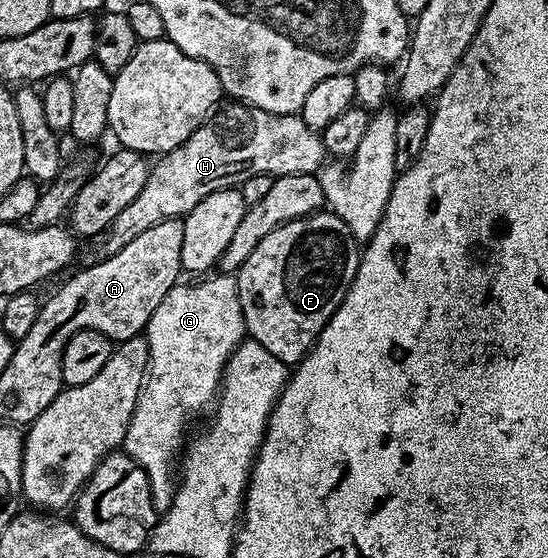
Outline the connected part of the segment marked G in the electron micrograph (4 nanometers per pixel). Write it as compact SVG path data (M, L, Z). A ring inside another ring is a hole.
M215 273L207 278L211 277L212 279L207 279L196 287L183 281L169 289L169 293L165 293L165 301L161 301L161 305L153 309L153 317L149 317L147 322L147 378L143 380L139 400L123 438L122 450L130 455L131 460L149 477L151 500L159 513L167 510L171 498L175 495L177 483L173 476L177 471L177 460L185 447L183 434L187 431L187 423L193 422L207 406L210 408L216 402L221 391L225 365L243 342L247 329L241 313L238 278L231 273Z

